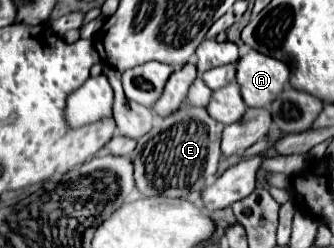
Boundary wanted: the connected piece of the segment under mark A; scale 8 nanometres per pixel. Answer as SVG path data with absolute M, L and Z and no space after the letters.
M249 51L237 61L237 83L247 107L269 107L289 79L289 65Z

